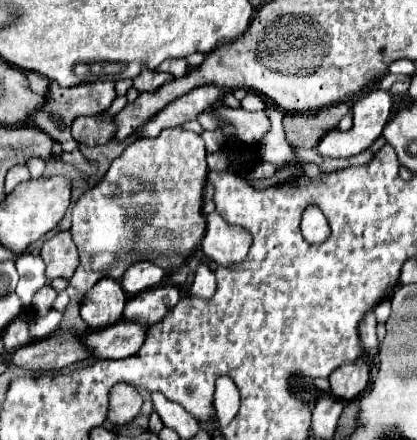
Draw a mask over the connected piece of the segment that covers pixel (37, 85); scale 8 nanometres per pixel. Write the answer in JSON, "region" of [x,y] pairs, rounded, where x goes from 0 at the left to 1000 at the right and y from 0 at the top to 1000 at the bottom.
{"region":[[[65,161],[60,175],[65,175],[70,198],[74,198],[79,211],[108,216],[108,207],[113,207],[113,198],[118,198],[118,180],[108,180],[103,170],[89,170],[89,166],[79,166],[79,161]]]}

